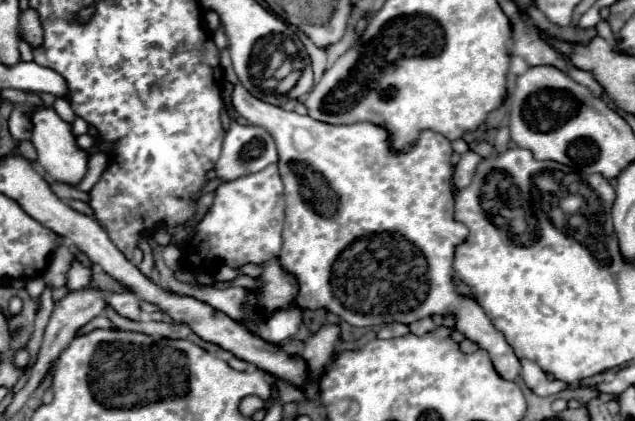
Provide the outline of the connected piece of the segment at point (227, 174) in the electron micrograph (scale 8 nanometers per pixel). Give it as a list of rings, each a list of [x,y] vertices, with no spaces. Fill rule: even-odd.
[[[233,125],[225,137],[223,153],[215,165],[217,177],[223,181],[237,179],[241,175],[249,175],[265,169],[271,163],[277,163],[275,141],[267,129],[257,125]],[[253,141],[261,141],[263,147],[255,149]]]

